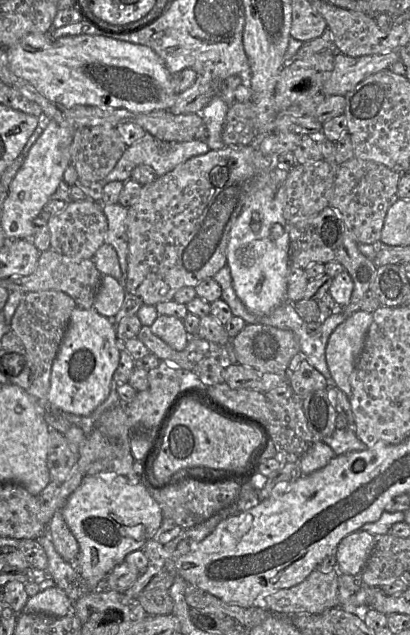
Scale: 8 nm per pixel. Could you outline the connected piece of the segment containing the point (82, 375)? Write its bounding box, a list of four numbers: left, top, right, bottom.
[48,307,119,416]

